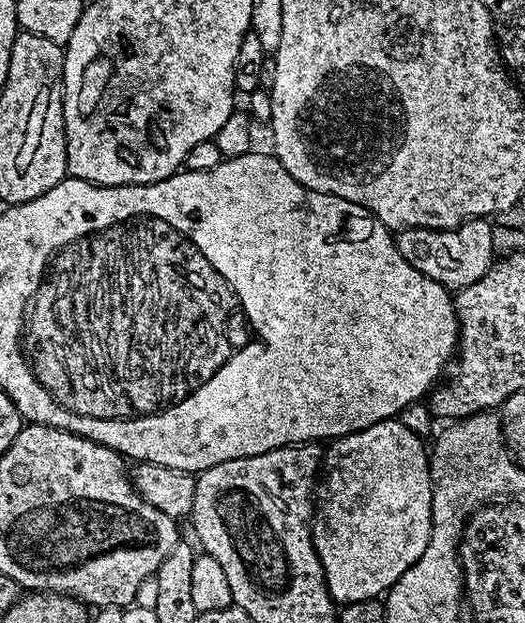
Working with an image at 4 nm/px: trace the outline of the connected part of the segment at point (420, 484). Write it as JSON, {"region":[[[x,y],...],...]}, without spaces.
{"region":[[[399,418],[382,420],[365,430],[357,430],[348,436],[336,436],[334,440],[326,445],[323,453],[321,468],[325,476],[327,472],[327,480],[320,479],[318,481],[317,491],[313,496],[311,541],[315,547],[317,558],[323,567],[323,577],[327,583],[327,589],[336,605],[342,606],[382,597],[401,578],[401,574],[405,574],[405,570],[409,570],[409,566],[413,566],[417,562],[417,558],[421,558],[421,554],[425,554],[425,546],[429,544],[432,525],[431,490],[433,487],[433,473],[429,467],[429,452],[426,447],[423,449],[418,434],[413,429],[406,428],[401,421],[402,419]]]}

